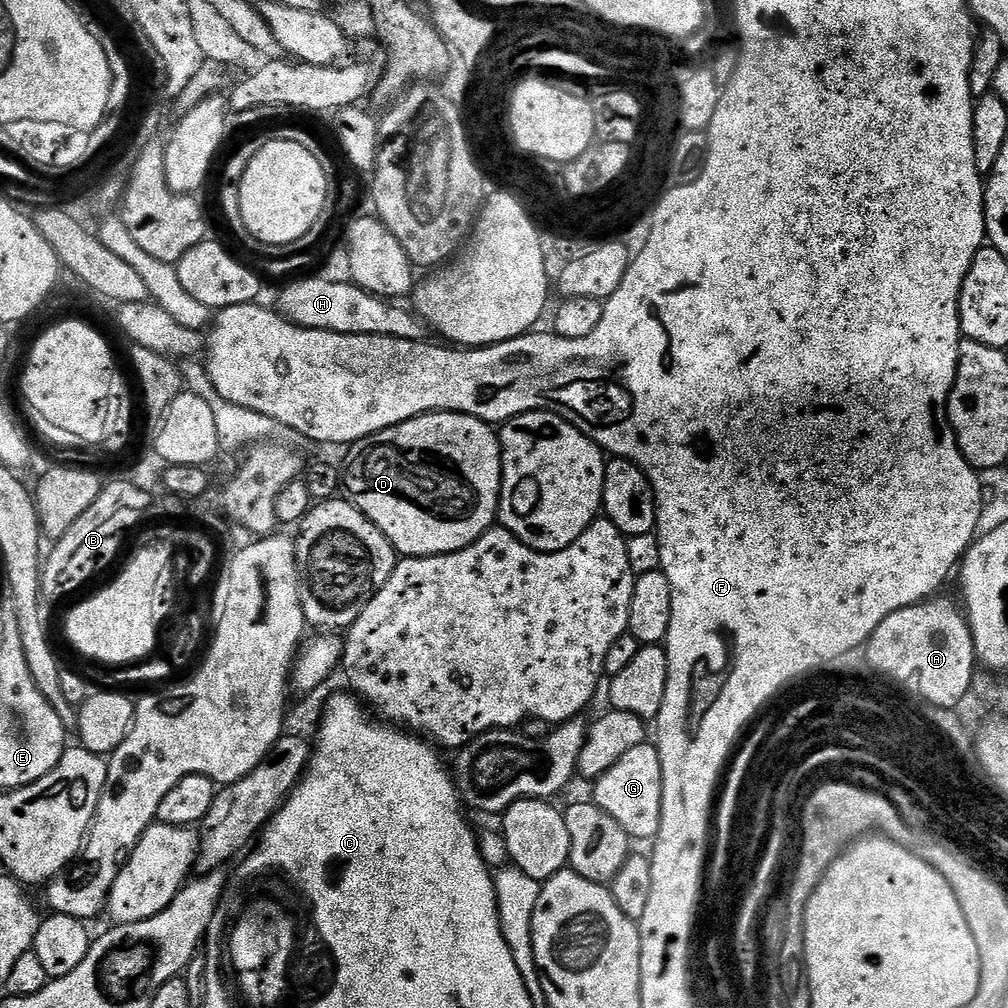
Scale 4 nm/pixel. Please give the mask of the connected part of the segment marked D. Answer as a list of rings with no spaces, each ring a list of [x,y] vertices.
[[[428,412],[359,440],[342,472],[347,499],[386,538],[401,557],[441,556],[470,546],[497,523],[500,510],[500,437],[497,429],[461,412]]]

